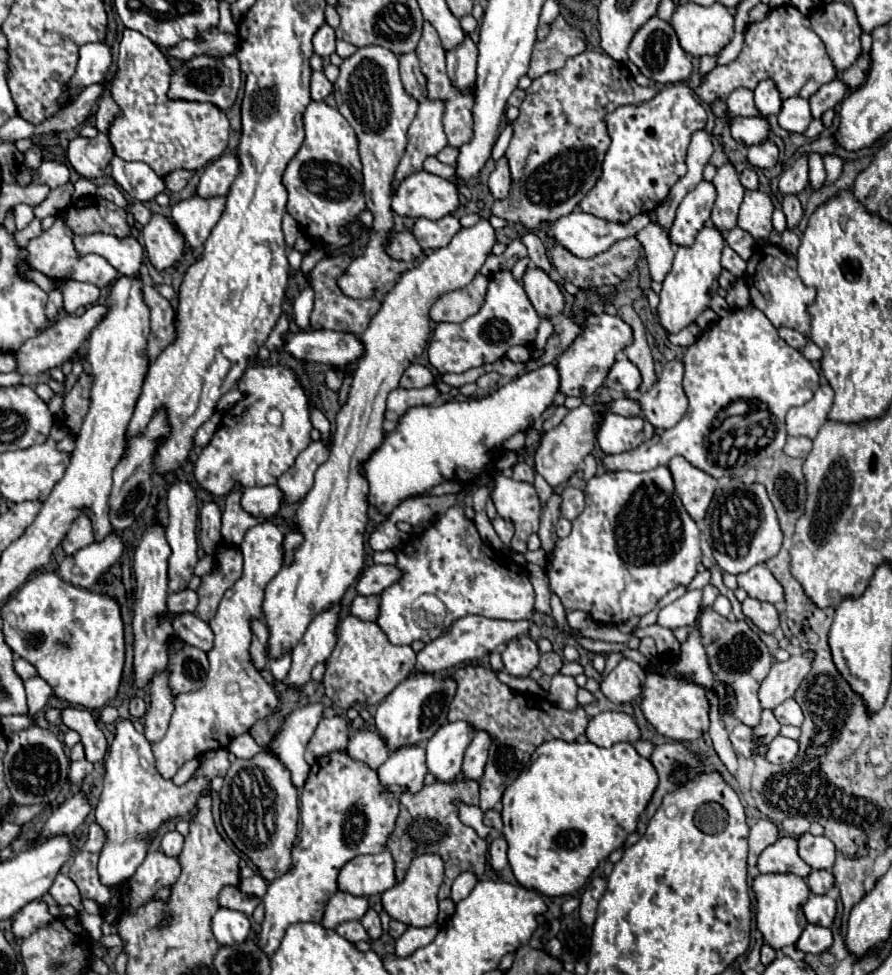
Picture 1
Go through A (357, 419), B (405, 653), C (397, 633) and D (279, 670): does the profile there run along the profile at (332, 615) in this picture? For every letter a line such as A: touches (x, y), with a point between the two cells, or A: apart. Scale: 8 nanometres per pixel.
A: touches (311, 621)
B: touches (336, 641)
C: apart
D: touches (290, 665)

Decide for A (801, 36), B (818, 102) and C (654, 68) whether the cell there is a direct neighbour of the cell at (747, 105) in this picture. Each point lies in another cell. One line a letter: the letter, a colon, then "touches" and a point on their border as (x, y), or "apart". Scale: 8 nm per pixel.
A: touches (737, 88)
B: apart
C: apart

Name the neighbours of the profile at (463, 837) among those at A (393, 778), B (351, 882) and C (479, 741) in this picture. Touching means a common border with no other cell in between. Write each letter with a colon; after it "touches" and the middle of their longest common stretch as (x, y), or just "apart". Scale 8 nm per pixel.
A: touches (413, 792)
B: touches (394, 863)
C: touches (469, 778)

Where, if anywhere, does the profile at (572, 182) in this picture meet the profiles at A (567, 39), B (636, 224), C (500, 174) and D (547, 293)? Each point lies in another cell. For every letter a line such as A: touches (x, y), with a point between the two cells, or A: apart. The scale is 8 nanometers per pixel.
A: touches (562, 66)
B: touches (562, 216)
C: touches (511, 180)
D: apart

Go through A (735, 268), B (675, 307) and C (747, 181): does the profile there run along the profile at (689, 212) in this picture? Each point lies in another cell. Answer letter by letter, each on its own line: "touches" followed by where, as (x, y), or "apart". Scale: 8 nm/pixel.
A: apart
B: touches (694, 238)
C: apart

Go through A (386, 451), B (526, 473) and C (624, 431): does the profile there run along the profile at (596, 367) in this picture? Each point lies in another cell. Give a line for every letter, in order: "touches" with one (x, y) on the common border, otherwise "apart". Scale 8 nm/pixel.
A: touches (559, 375)
B: apart
C: apart

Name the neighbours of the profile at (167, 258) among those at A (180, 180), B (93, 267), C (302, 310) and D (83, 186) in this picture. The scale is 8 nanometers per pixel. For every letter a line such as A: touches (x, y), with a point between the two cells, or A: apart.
A: apart
B: apart
C: apart
D: apart

